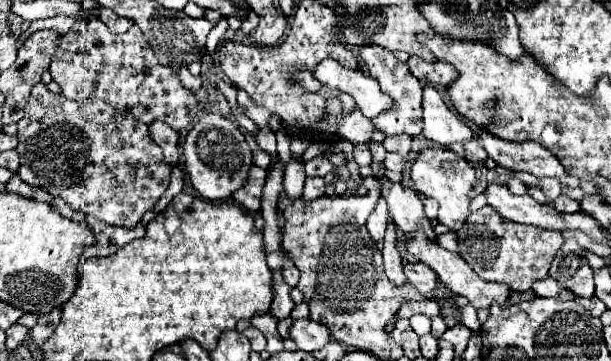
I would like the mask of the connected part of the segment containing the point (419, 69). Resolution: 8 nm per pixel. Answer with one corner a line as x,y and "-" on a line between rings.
411,57
409,61
407,61
407,65
409,65
409,69
411,69
411,73
423,83
423,75
429,75
429,63
423,63
423,59
419,59
419,57

